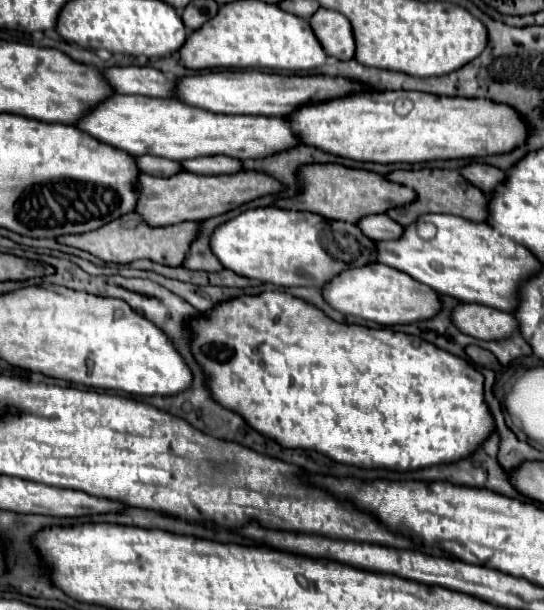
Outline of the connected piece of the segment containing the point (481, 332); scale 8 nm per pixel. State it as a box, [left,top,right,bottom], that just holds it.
[453,304,517,340]

